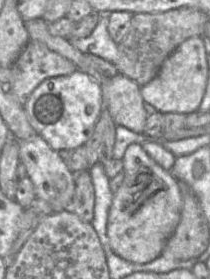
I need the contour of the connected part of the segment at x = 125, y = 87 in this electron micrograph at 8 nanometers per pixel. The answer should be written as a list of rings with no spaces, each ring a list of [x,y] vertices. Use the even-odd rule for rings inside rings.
[[[122,74],[101,81],[100,84],[104,107],[109,111],[116,126],[143,133],[148,114],[141,87]]]

